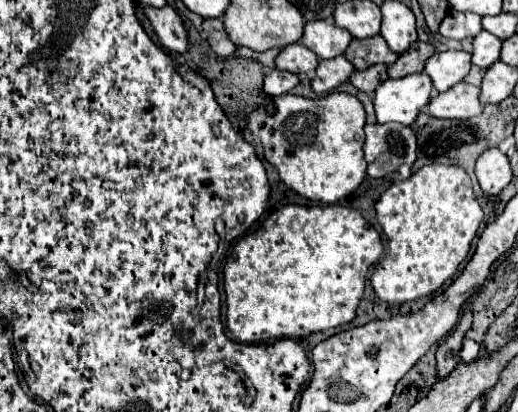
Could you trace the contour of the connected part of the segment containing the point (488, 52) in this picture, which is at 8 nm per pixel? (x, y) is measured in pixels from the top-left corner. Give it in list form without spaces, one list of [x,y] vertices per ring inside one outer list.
[[[480,31],[474,41],[474,51],[472,51],[472,63],[478,67],[490,67],[494,61],[498,61],[498,51],[502,49],[502,41],[494,39],[488,31]]]

